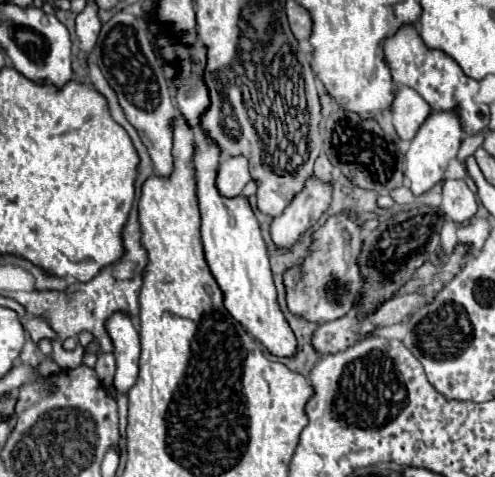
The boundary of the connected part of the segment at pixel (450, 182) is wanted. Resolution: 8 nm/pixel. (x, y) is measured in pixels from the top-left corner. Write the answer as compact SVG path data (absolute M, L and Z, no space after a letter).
M444 179L442 183L442 211L456 223L472 219L476 213L476 195L462 179Z

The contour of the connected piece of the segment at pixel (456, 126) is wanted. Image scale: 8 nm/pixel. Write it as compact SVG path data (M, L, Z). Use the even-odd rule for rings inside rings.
M456 109L450 111L432 111L428 119L420 125L416 137L410 141L410 149L406 153L406 177L410 179L410 189L414 195L426 193L430 187L434 187L438 181L442 181L448 161L456 157L460 143L462 143L462 125Z

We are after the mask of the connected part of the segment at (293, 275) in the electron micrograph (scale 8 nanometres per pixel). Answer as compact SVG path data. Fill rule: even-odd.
M332 215L326 219L326 223L312 233L312 245L308 249L308 257L302 265L290 267L284 271L284 287L286 287L286 305L288 311L294 317L306 319L310 323L324 323L324 321L336 321L344 315L348 315L352 309L356 309L356 301L360 301L360 291L364 287L364 277L360 277L360 249L362 249L362 225L352 221L346 215Z

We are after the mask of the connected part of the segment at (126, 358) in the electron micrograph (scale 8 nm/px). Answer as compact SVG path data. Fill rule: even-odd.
M114 313L108 323L108 333L114 341L116 357L116 375L114 387L120 393L126 393L138 379L138 359L140 359L140 339L134 323L124 313Z

